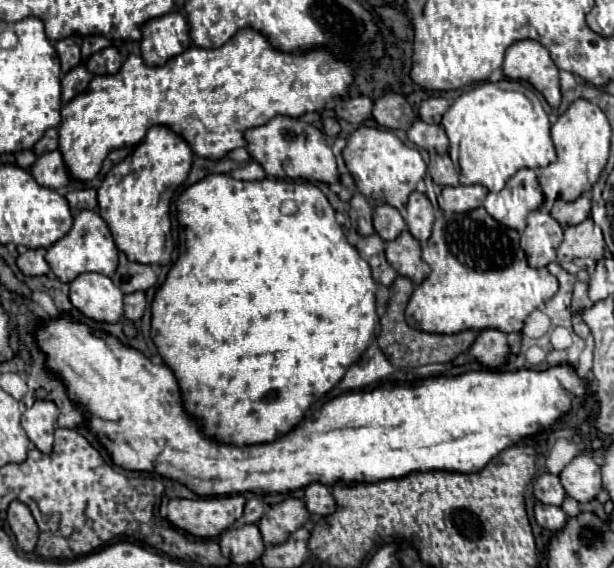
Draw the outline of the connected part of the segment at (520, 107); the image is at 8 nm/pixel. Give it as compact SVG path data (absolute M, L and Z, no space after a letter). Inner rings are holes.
M501 80L501 82L481 82L471 90L463 92L451 108L443 114L445 132L449 136L449 154L455 166L459 169L460 184L481 184L489 192L499 192L505 182L521 168L543 168L555 160L555 146L549 134L551 122L533 94L533 90L525 88L521 82L515 80Z

